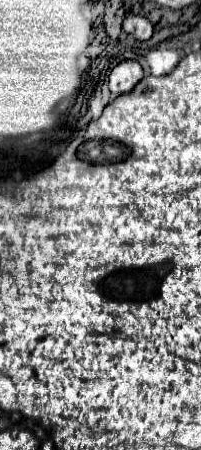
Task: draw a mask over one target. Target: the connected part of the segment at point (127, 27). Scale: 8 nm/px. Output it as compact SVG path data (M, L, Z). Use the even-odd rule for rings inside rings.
M131 16L123 22L123 32L131 34L135 40L143 42L143 40L149 40L153 36L153 26L143 16Z

